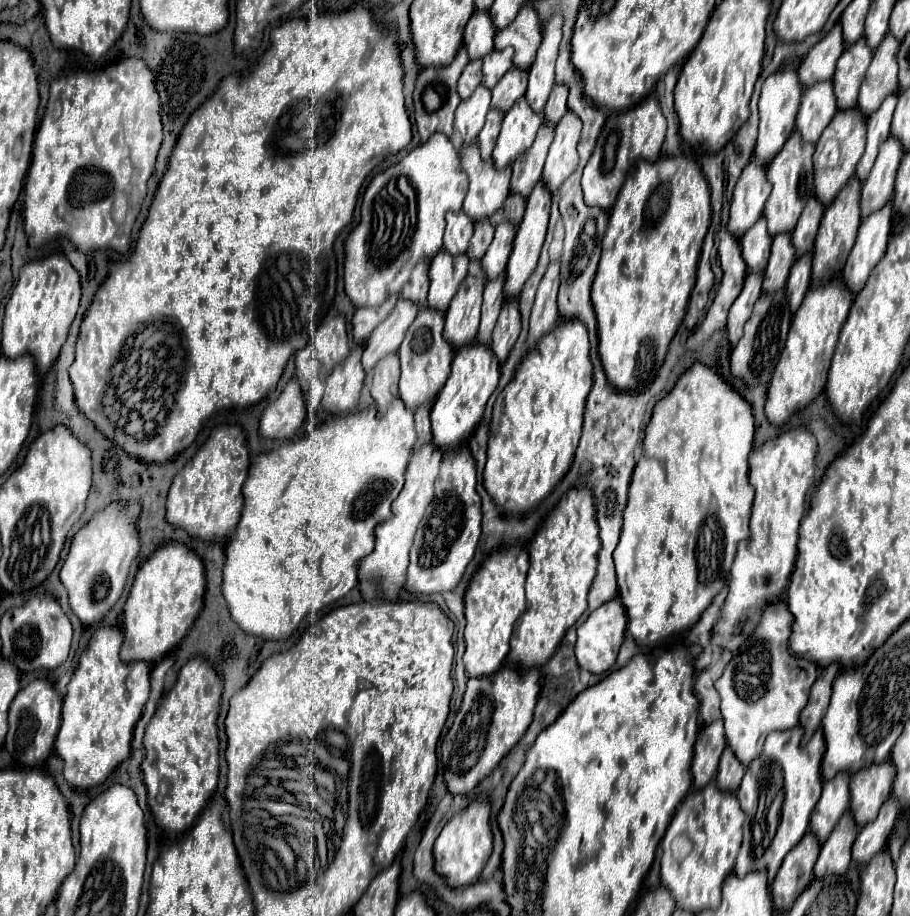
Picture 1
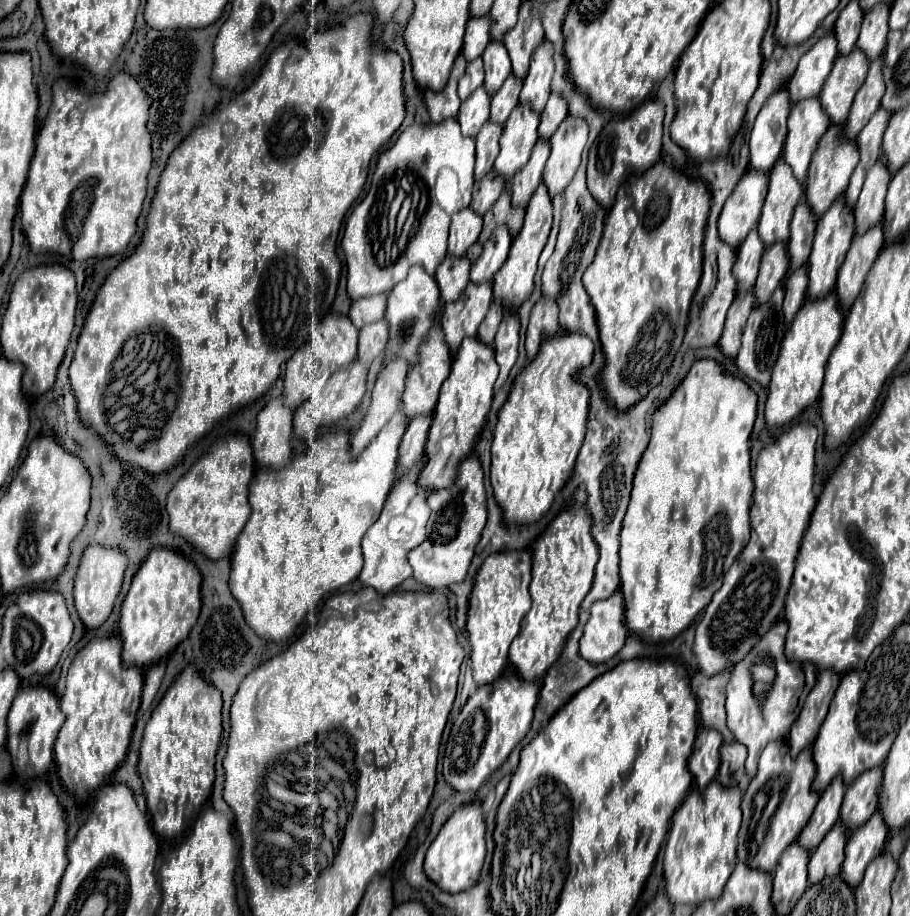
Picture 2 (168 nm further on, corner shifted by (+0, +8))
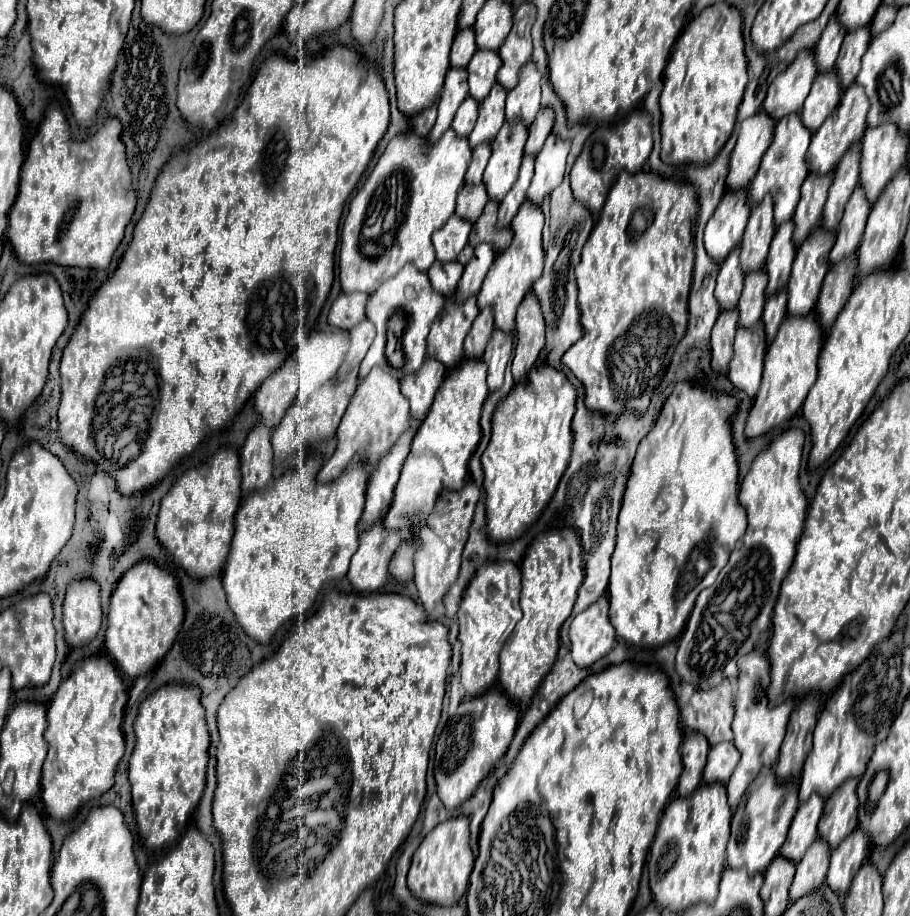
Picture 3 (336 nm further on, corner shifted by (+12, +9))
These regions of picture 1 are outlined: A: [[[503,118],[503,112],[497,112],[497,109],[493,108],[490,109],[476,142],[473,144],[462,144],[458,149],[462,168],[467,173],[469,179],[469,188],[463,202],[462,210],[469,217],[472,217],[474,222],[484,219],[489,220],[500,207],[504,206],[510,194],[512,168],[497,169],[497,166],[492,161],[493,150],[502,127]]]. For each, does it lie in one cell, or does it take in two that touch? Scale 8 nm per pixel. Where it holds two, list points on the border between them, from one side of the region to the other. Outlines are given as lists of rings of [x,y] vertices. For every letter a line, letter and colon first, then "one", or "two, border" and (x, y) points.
A: two, border (476, 141), (479, 154), (485, 160), (491, 160)

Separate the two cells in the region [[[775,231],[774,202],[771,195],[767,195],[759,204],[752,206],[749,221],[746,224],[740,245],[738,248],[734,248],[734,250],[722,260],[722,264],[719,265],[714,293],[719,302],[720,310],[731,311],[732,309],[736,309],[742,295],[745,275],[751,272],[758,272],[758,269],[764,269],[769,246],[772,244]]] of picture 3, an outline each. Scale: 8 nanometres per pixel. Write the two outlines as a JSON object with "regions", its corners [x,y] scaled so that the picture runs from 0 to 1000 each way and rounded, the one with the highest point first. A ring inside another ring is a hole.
{"regions":[[[[843,213],[824,228],[823,241],[812,267],[813,290],[820,300],[840,294],[852,252],[851,221],[847,213]]],[[[812,269],[807,271],[790,289],[785,320],[793,340],[809,337],[815,322],[820,299],[813,290],[813,276]]]]}

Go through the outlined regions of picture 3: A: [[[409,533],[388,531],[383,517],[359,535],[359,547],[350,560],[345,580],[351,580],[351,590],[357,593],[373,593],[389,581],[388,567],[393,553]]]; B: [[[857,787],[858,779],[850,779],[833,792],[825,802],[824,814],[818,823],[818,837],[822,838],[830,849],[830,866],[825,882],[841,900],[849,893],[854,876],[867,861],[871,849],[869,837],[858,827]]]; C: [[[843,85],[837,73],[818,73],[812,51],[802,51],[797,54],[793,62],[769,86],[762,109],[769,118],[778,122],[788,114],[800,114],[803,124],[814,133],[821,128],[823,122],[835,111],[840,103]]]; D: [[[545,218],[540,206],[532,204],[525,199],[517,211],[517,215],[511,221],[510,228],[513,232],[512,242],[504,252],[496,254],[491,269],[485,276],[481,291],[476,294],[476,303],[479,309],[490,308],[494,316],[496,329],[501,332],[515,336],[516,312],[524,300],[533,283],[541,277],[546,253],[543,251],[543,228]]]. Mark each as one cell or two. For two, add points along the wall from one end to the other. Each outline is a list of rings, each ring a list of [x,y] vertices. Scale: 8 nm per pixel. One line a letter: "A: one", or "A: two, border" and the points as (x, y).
A: one
B: two, border (857, 827), (843, 839), (830, 851)
C: two, border (818, 73), (812, 81), (800, 113)
D: one

